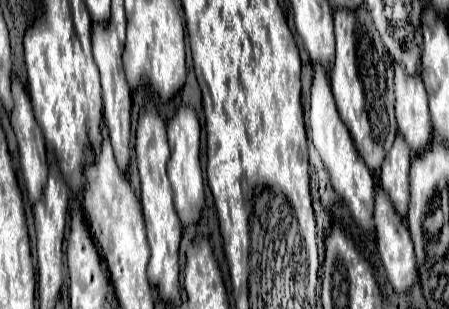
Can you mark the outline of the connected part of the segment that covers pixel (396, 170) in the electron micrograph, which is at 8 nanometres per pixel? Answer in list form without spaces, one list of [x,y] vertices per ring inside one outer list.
[[[396,137],[388,157],[382,163],[380,171],[380,187],[390,195],[396,211],[406,217],[408,211],[408,171],[410,171],[410,157],[412,151],[408,149],[408,143],[404,137]]]

